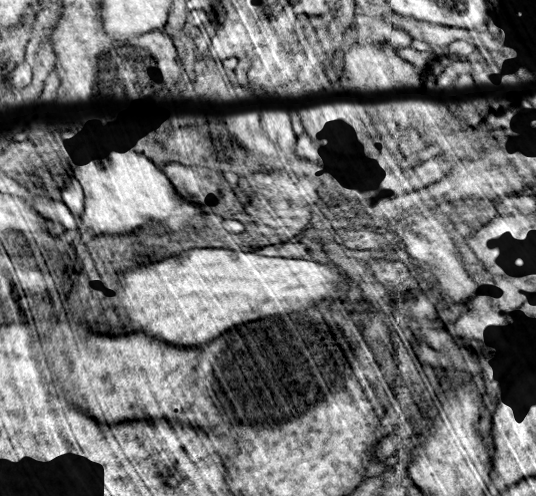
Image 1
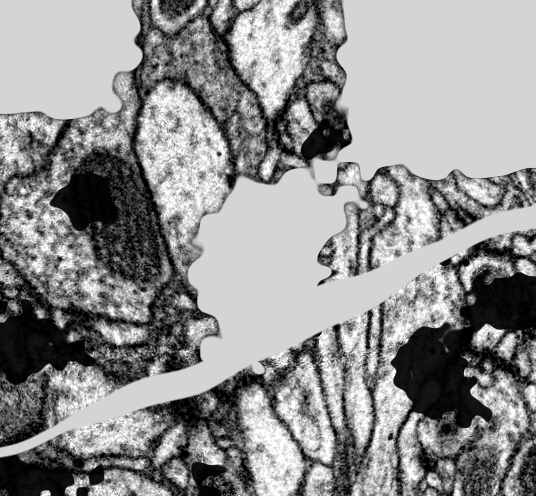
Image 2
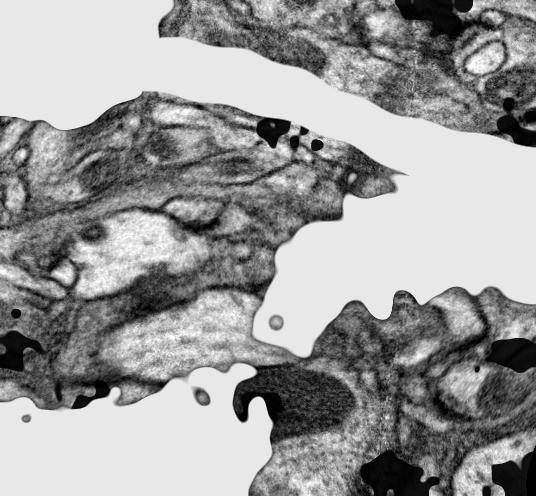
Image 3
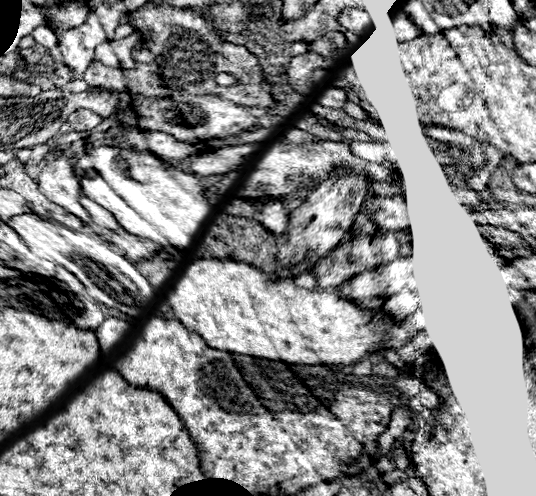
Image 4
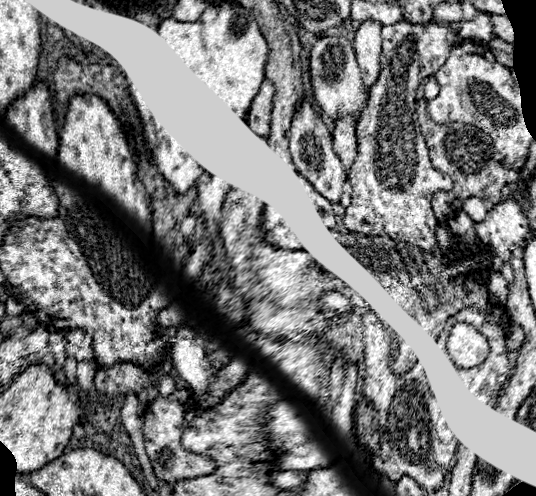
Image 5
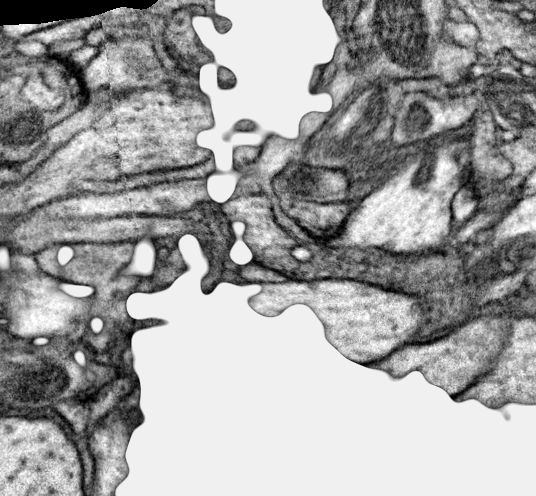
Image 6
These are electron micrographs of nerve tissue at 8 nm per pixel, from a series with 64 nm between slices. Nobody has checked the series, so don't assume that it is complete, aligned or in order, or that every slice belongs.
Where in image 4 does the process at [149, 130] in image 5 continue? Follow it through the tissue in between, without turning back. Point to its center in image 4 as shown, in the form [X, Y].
[147, 197]

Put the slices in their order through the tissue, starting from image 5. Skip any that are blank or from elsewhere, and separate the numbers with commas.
5, 3, 1, 6, 2, 4

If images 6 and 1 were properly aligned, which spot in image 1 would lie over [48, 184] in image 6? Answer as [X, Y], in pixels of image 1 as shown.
[458, 142]

